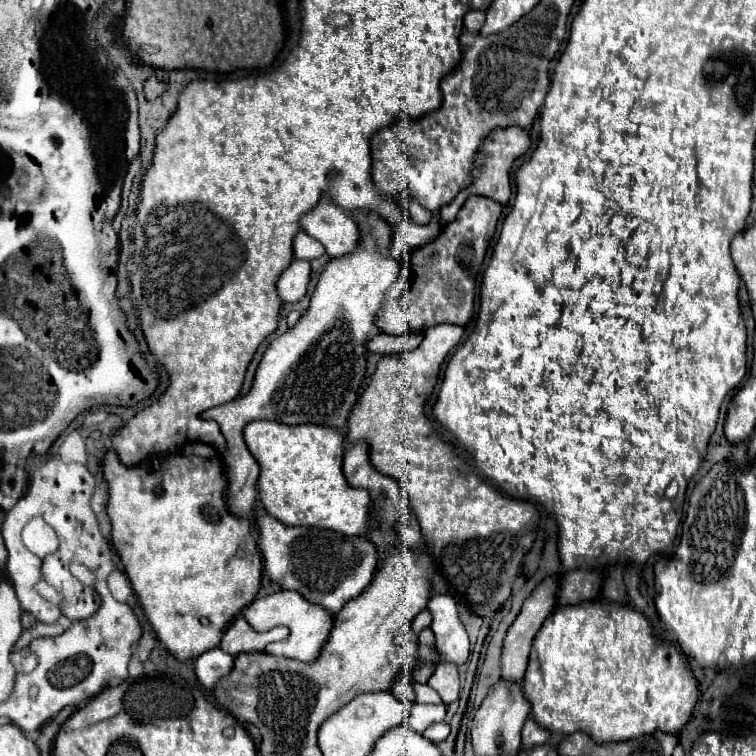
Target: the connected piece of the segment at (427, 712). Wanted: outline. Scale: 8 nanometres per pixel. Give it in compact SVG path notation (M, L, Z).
M415 704L411 708L411 714L409 714L407 722L415 732L421 734L429 724L443 720L445 714L447 714L445 704L439 704L439 706L435 706L435 704Z

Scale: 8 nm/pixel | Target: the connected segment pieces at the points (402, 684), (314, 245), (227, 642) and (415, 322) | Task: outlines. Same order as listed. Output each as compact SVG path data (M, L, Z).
M401 676L401 680L397 680L397 686L393 688L393 692L411 708L415 704L415 690L413 684L409 682L407 676Z
M301 230L295 236L293 250L295 250L295 258L299 258L299 260L313 260L313 258L319 258L323 254L323 244Z
M237 616L223 634L221 648L231 656L239 656L241 652L263 652L269 642L283 640L285 636L289 636L289 628L285 626L277 626L261 634L261 632L253 632L253 628L243 616Z
M471 196L457 218L427 246L413 252L407 270L409 278L403 280L395 294L387 294L383 308L377 316L377 326L385 334L421 332L435 324L467 324L475 308L475 282L483 266L489 242L495 234L501 216L501 204L485 196Z

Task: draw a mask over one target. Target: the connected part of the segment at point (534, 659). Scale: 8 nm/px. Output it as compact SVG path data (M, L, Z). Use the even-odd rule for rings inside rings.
M599 598L557 608L551 616L547 616L533 640L523 690L531 702L531 716L539 726L561 734L581 730L601 744L653 734L655 730L679 732L691 718L697 704L699 678L687 666L677 646L655 636L653 624L643 612Z

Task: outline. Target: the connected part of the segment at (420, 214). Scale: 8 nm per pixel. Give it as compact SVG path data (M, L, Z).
M419 202L409 204L409 213L413 221L418 224L428 224L433 217L433 213L427 212Z

